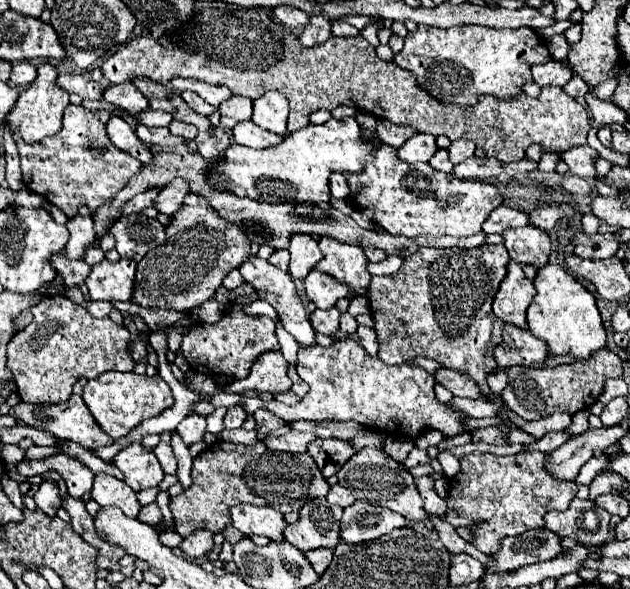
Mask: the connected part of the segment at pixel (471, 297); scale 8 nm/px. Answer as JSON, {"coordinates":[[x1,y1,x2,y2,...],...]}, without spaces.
{"coordinates":[[484,243,474,249,460,249,460,247,426,249,422,247,410,257,406,257,402,267,394,275,372,277,368,301,370,301,370,311,374,317,374,329,380,343,378,357,388,365,412,361,414,357,434,359,448,369,466,371,472,379,480,383,480,389,486,393,486,397,494,399,496,395,492,395,490,389,486,387,486,375,490,373,490,369,496,367,494,343,502,343,504,323,492,313,492,299,502,279,506,277,508,263,510,263,510,257,504,245]]}

